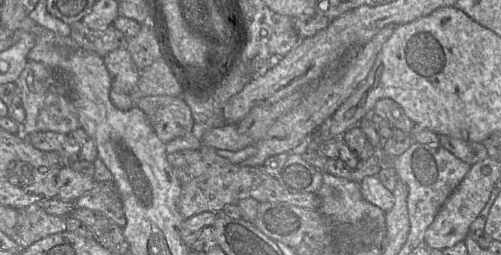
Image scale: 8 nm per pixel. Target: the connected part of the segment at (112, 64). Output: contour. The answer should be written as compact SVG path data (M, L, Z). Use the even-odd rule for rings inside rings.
M116 49L104 56L103 61L111 77L111 87L129 94L138 83L140 70L127 49Z

